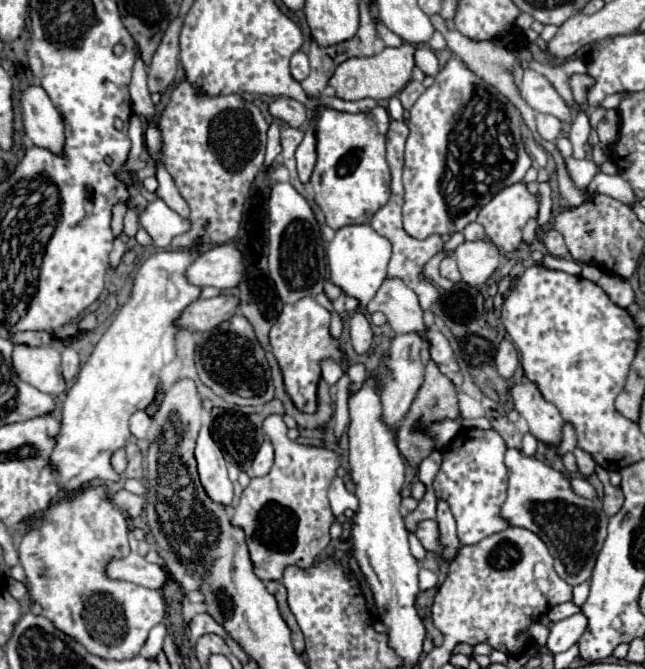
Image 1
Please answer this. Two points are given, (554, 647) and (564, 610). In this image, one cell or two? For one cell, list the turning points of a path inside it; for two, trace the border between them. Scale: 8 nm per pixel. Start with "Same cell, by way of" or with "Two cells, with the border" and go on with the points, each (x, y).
Two cells, with the border (550, 624), (558, 623), (563, 619), (568, 619), (569, 617), (571, 617), (571, 615), (575, 615), (575, 613), (578, 613), (580, 610)

